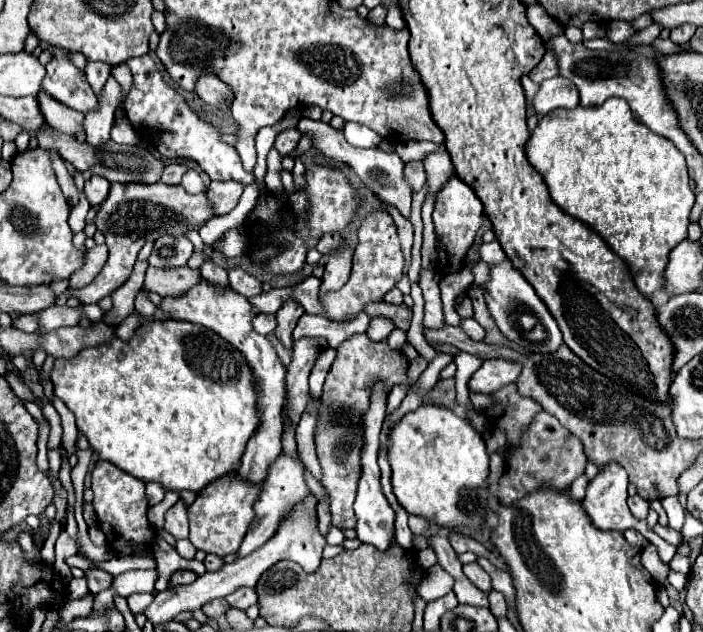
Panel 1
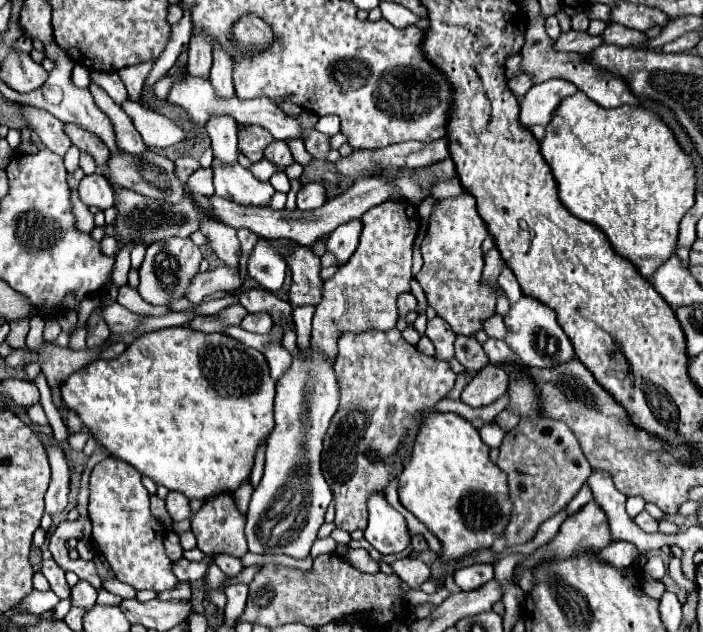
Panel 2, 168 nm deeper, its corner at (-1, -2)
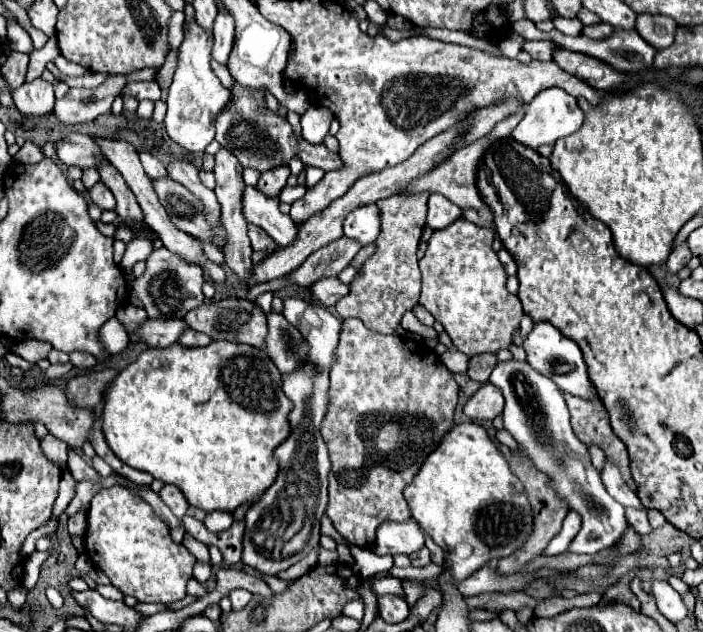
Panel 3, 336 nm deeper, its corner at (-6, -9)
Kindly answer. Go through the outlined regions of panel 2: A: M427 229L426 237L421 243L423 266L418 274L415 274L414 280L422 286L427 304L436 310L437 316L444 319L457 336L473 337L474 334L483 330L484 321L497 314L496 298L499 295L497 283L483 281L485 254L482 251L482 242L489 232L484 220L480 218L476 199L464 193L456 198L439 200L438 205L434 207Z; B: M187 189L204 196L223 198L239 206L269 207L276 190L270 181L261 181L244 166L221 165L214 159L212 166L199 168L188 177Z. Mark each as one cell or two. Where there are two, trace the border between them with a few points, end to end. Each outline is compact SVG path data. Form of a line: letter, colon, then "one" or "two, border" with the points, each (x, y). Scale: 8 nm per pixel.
A: one
B: two, border (212, 167), (212, 181), (214, 194)

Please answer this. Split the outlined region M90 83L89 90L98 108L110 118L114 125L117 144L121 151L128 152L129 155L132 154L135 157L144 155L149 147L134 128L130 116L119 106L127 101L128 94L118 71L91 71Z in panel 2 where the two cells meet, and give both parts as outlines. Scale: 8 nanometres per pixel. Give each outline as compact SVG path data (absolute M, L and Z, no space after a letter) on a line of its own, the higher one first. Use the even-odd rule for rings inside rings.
M91 71L90 83L100 86L100 88L103 89L105 93L108 94L109 98L112 98L112 101L116 102L116 104L120 105L128 99L126 86L121 80L118 71Z
M91 83L89 90L98 108L112 121L117 144L121 151L128 152L129 155L132 154L135 157L144 155L149 150L149 147L144 143L140 133L134 128L130 116L120 108L119 104L113 102L112 98L109 98L108 94L100 86Z

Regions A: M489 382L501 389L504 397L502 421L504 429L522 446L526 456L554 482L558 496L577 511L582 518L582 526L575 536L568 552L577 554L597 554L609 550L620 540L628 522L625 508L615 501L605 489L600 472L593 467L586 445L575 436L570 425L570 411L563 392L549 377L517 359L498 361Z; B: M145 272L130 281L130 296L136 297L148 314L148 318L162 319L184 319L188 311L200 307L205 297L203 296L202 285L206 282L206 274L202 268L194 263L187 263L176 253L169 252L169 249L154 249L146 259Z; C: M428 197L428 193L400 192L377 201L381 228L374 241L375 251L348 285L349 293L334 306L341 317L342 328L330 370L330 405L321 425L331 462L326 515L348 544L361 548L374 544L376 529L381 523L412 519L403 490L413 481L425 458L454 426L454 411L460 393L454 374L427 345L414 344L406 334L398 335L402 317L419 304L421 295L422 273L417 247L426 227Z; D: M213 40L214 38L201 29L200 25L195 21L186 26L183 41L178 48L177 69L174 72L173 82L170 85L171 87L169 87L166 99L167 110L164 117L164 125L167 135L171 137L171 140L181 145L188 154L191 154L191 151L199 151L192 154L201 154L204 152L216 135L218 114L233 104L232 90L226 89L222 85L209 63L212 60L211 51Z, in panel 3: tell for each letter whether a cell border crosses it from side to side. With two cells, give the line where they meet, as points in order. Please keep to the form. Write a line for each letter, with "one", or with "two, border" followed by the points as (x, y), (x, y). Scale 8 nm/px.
A: one
B: one
C: two, border (342, 320), (355, 317), (371, 330), (382, 334), (397, 335)
D: one

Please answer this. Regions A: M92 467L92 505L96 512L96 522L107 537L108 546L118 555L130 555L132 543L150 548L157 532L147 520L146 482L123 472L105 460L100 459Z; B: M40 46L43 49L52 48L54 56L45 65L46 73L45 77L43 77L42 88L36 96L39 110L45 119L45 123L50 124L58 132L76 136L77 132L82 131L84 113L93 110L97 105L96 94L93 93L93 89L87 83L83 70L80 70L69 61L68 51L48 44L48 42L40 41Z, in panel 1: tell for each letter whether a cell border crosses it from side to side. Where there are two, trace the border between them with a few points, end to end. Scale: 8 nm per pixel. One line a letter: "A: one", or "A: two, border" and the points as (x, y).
A: one
B: two, border (41, 91), (46, 91), (65, 105), (83, 113)

